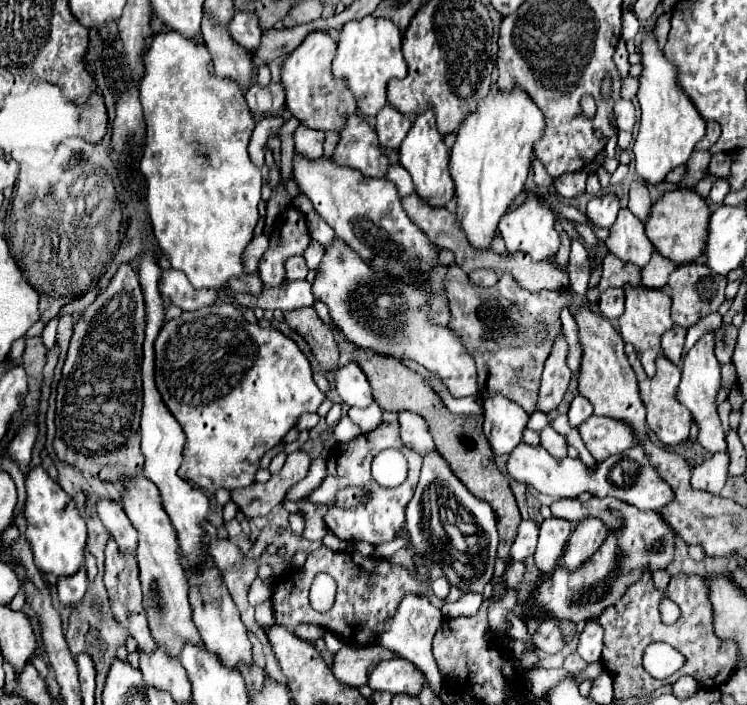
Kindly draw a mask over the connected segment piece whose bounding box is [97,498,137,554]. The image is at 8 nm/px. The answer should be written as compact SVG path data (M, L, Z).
M99 498L97 500L97 512L99 512L99 518L105 524L105 528L111 532L111 536L119 544L121 552L125 552L125 554L135 552L137 530L133 528L129 518L125 516L121 502L115 502L115 500L109 500L109 498Z

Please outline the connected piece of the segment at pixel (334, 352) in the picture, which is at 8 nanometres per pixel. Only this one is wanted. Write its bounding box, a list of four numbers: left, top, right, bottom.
[283,308,339,370]

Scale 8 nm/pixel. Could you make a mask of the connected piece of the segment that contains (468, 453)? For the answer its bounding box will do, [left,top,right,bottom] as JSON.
[353,350,521,564]

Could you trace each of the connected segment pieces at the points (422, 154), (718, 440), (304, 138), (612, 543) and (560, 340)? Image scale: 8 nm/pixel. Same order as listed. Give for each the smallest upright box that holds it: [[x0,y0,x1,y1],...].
[[399,112,455,206],[677,332,727,454],[295,124,325,158],[527,498,673,622],[537,334,571,412]]

